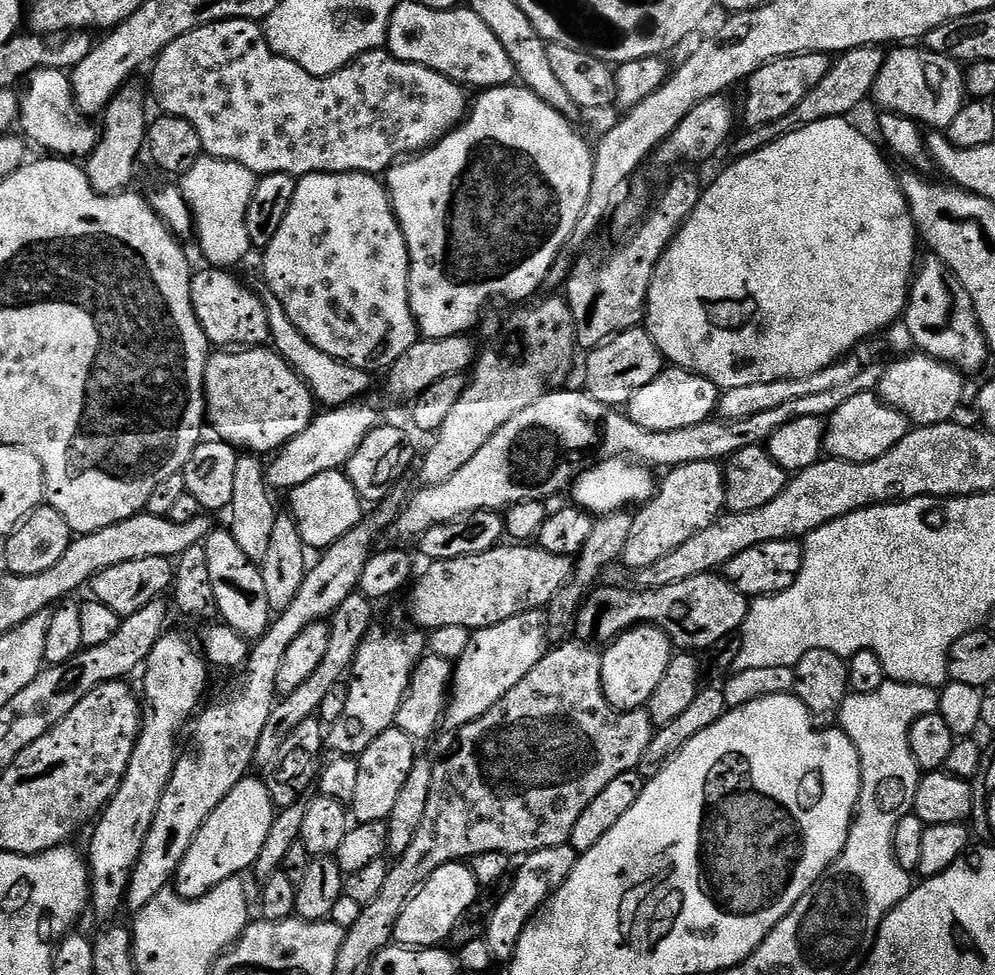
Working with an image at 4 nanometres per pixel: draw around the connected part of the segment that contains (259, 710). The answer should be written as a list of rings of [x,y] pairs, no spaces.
[[[400,486],[393,488],[369,516],[367,513],[360,523],[342,534],[342,538],[323,549],[321,556],[324,557],[320,565],[309,567],[304,575],[298,598],[294,598],[294,602],[290,602],[290,606],[273,619],[263,636],[251,645],[240,689],[221,704],[212,704],[208,709],[205,707],[195,717],[196,729],[192,732],[192,741],[185,752],[183,749],[177,755],[174,774],[162,794],[158,814],[154,814],[154,822],[150,822],[150,834],[146,834],[146,846],[142,846],[142,854],[138,854],[138,862],[132,871],[126,897],[129,913],[135,914],[154,902],[157,894],[175,881],[178,866],[182,866],[182,858],[186,858],[186,850],[190,850],[190,842],[194,842],[206,818],[214,814],[214,806],[218,806],[218,802],[222,802],[222,798],[226,798],[226,794],[230,794],[230,790],[234,790],[234,786],[249,775],[248,767],[253,767],[256,759],[258,738],[262,738],[266,718],[270,718],[278,700],[278,666],[282,666],[282,658],[286,650],[290,650],[290,642],[294,642],[306,626],[327,621],[338,606],[342,606],[342,602],[359,589],[362,570],[366,570],[366,562],[377,547],[376,539],[395,525],[400,509],[406,503],[406,492],[404,496],[402,489]]]

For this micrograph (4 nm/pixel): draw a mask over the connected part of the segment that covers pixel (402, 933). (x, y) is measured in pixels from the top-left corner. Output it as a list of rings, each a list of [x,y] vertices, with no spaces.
[[[453,862],[434,870],[430,878],[406,902],[396,923],[394,937],[397,945],[406,948],[434,948],[445,943],[444,939],[460,924],[460,919],[471,913],[482,889],[476,883],[471,867],[464,862]]]

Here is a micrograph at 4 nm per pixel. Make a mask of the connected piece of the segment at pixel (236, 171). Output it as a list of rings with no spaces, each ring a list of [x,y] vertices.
[[[204,154],[179,181],[180,193],[192,211],[195,235],[200,235],[200,252],[209,265],[228,270],[253,251],[250,234],[246,234],[246,206],[250,206],[257,179],[256,173],[238,162]]]

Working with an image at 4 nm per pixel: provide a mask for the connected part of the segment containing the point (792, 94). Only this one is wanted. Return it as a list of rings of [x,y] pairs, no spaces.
[[[807,52],[801,56],[787,56],[771,60],[766,66],[762,66],[755,74],[748,77],[744,92],[744,120],[748,128],[757,128],[770,122],[778,122],[786,118],[826,78],[826,74],[832,68],[832,60],[823,52]]]

